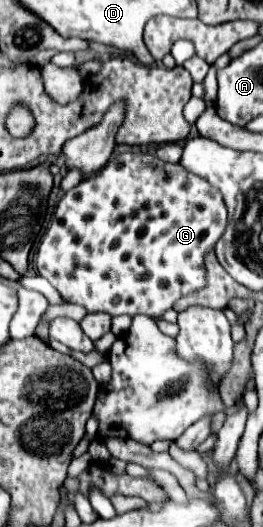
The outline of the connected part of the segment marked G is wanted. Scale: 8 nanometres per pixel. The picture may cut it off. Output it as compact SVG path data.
M124 153L124 155L114 155L104 169L100 169L98 173L88 175L86 179L82 179L76 187L72 187L58 203L56 211L54 211L54 219L48 227L48 231L44 233L44 237L40 239L38 251L36 251L36 271L46 277L56 289L58 293L70 301L70 303L78 303L82 307L86 307L88 313L96 313L96 311L106 311L112 317L116 315L150 315L150 317L158 317L162 315L166 309L170 309L174 305L174 301L178 301L180 297L184 297L186 293L192 293L196 289L200 289L206 281L206 269L204 269L204 253L208 253L210 249L214 249L218 237L222 237L224 229L228 223L228 213L226 213L226 205L220 197L220 193L210 187L210 183L202 181L198 175L190 175L186 173L186 169L182 169L182 165L174 165L174 163L164 163L160 161L156 155L152 153Z

